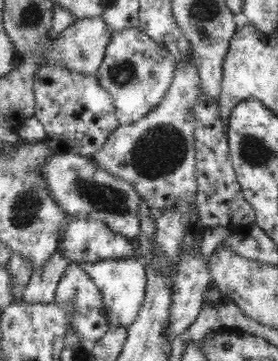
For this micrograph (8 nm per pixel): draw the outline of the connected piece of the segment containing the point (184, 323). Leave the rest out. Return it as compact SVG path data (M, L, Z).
M200 246L194 254L182 255L177 266L177 276L172 285L172 304L165 334L174 338L190 328L203 308L203 292L213 282L210 275L210 260L200 253Z

